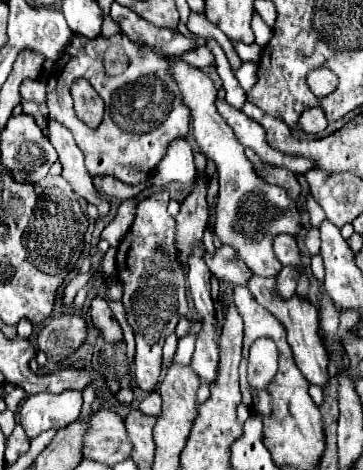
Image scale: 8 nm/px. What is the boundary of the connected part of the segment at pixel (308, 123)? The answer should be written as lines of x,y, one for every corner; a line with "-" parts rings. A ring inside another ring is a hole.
314,106
314,108
310,108
310,110
300,114
300,126
308,134
318,134
318,132
322,132
328,126
328,120
326,120
322,108

